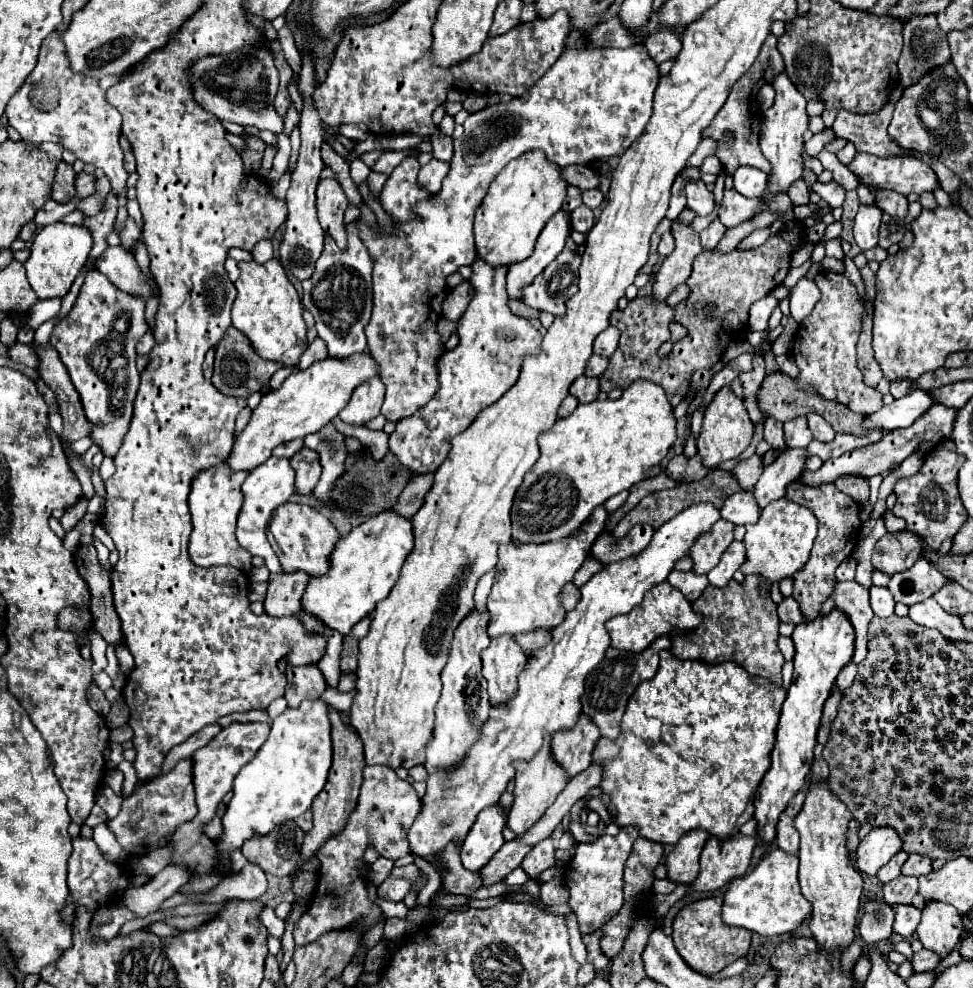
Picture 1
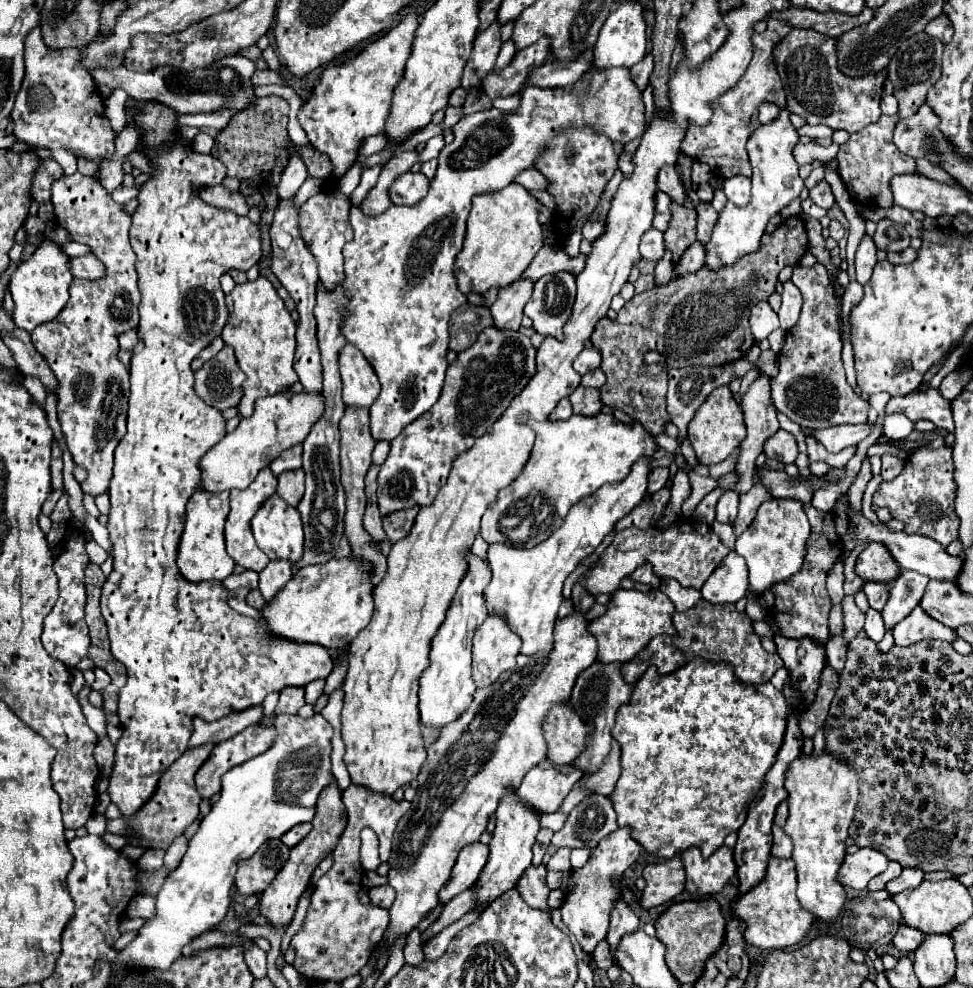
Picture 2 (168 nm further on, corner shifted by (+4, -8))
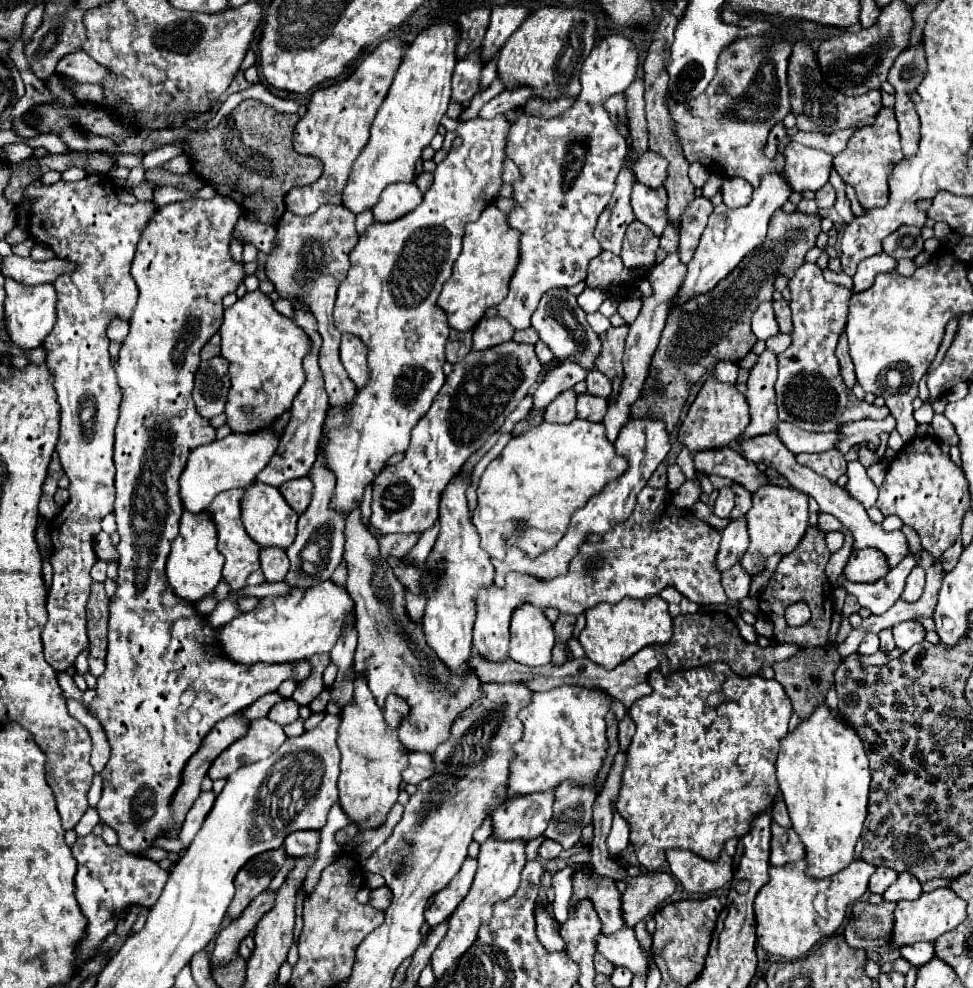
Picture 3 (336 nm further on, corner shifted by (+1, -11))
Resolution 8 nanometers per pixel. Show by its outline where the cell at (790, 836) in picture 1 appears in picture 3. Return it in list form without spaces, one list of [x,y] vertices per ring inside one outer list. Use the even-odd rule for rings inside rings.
[[[772,822],[770,844],[772,844],[772,852],[770,852],[772,866],[784,866],[788,862],[804,858],[804,846],[792,828],[782,828],[776,822]]]

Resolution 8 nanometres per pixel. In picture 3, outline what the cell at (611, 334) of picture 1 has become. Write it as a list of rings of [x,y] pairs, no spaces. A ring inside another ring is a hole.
[[[564,362],[560,364],[556,370],[552,370],[546,380],[538,386],[538,390],[534,392],[534,408],[536,410],[546,410],[546,406],[558,396],[562,394],[564,390],[572,388],[574,384],[586,380],[590,370],[586,368],[580,368],[580,364],[574,364],[574,362]]]

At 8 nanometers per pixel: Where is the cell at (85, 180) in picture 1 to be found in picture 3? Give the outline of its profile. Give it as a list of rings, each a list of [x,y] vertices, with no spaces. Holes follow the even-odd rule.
[[[90,174],[80,182],[56,182],[52,186],[42,186],[34,182],[26,188],[24,198],[32,198],[32,214],[30,214],[30,236],[38,242],[50,246],[58,258],[66,258],[76,262],[80,268],[74,274],[62,274],[54,286],[58,292],[58,322],[52,332],[44,340],[46,348],[46,366],[54,376],[54,388],[58,394],[58,404],[62,408],[60,416],[60,440],[56,452],[60,456],[62,468],[70,478],[70,500],[62,508],[62,512],[50,522],[50,538],[52,538],[52,566],[54,580],[48,590],[48,622],[42,630],[44,656],[46,662],[56,672],[66,672],[74,666],[80,652],[88,648],[86,634],[86,602],[90,594],[90,570],[98,560],[94,554],[94,536],[100,532],[102,518],[112,512],[114,506],[114,430],[120,414],[120,384],[116,380],[114,362],[110,358],[110,338],[106,336],[108,322],[120,318],[130,320],[134,306],[138,302],[138,288],[130,276],[130,264],[134,260],[136,244],[140,240],[142,228],[148,224],[152,214],[156,212],[154,202],[136,202],[132,206],[122,204],[114,192],[112,178],[106,174]]]

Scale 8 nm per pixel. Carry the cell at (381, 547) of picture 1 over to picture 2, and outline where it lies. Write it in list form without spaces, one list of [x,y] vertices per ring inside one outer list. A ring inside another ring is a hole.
[[[351,557],[297,569],[291,581],[261,609],[261,621],[265,621],[269,629],[267,633],[271,633],[271,637],[313,643],[333,651],[345,649],[373,615],[373,585],[371,575],[367,575],[369,571],[369,563],[353,561]]]

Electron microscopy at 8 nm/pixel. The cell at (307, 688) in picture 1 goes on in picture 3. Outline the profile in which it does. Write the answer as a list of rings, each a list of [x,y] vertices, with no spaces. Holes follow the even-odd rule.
[[[288,698],[288,700],[282,700],[280,704],[276,704],[276,706],[268,712],[268,718],[274,720],[274,722],[278,722],[280,726],[286,726],[286,724],[292,724],[294,720],[300,718],[298,708],[300,708],[300,704],[298,704],[296,700]]]

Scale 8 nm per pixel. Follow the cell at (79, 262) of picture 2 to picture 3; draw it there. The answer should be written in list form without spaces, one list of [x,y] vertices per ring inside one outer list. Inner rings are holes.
[[[8,256],[2,260],[2,274],[10,276],[22,284],[44,284],[54,282],[60,274],[74,272],[76,264],[72,260],[60,260],[52,258],[46,262],[36,262],[32,258],[20,258],[20,256]]]

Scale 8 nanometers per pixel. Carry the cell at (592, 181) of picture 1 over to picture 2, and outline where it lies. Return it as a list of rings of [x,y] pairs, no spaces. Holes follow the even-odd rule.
[[[525,169],[523,173],[519,173],[517,177],[515,177],[515,183],[519,183],[519,185],[523,185],[525,189],[545,189],[545,181],[543,181],[543,175],[541,173],[537,173],[537,169]]]

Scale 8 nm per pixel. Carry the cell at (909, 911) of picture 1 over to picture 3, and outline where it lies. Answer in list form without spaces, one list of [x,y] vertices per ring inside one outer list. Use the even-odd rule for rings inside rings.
[[[930,942],[908,944],[908,946],[900,948],[900,956],[904,960],[908,960],[910,964],[914,964],[914,966],[922,966],[934,956],[934,944],[930,944]]]

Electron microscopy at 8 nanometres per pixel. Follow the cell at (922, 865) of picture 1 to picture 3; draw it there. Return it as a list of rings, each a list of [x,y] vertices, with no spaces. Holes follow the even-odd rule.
[[[902,872],[898,880],[884,892],[884,900],[900,902],[900,900],[916,900],[922,894],[922,886],[910,872]]]

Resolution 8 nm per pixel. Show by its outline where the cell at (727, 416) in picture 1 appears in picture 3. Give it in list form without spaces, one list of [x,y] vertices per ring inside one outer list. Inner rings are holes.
[[[708,378],[678,430],[678,440],[690,452],[704,452],[704,448],[734,446],[734,442],[742,436],[744,428],[748,426],[748,420],[750,420],[750,412],[748,412],[746,398],[732,384],[722,384],[716,382],[714,378]]]

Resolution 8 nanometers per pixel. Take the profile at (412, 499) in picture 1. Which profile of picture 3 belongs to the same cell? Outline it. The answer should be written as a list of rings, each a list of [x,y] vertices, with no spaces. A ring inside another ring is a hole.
[[[392,534],[392,536],[384,536],[378,540],[380,544],[380,552],[382,556],[396,556],[396,558],[402,558],[404,554],[408,554],[412,550],[412,546],[420,540],[422,534],[416,534],[416,536],[406,536],[406,534]]]

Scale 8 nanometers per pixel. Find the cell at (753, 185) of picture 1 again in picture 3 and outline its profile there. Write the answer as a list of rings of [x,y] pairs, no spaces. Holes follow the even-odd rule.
[[[726,178],[722,184],[722,198],[728,208],[740,208],[752,198],[752,186],[740,178]]]

